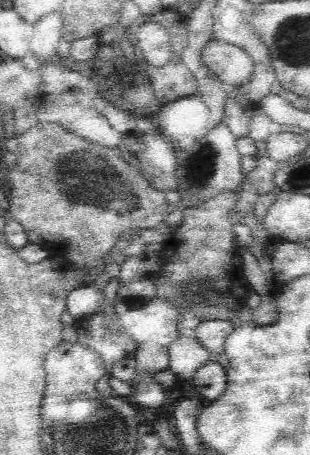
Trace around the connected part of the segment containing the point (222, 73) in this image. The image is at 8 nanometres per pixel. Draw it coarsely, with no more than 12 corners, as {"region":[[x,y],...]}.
{"region":[[211,41],[203,61],[233,89],[255,75],[255,61],[241,47]]}

